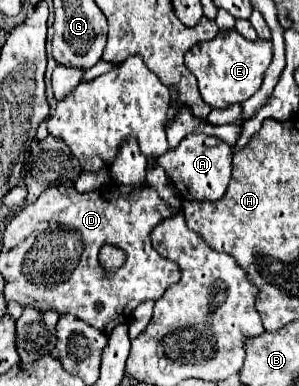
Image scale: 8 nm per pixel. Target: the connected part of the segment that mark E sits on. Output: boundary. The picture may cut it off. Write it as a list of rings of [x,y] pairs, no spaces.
[[[236,30],[226,36],[218,34],[218,38],[210,42],[202,42],[192,46],[186,52],[186,68],[196,76],[200,94],[210,108],[228,108],[232,104],[242,104],[262,86],[264,72],[272,60],[272,42],[256,40],[250,42],[242,38]]]

